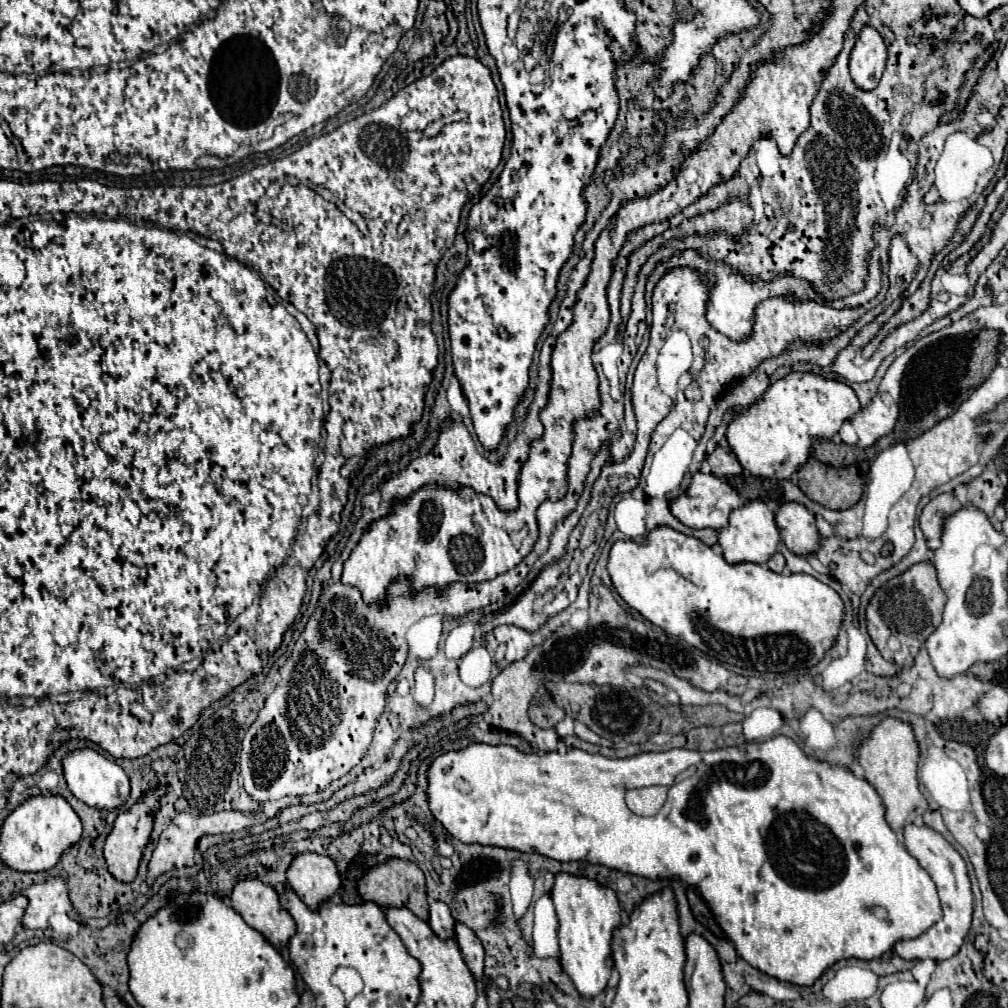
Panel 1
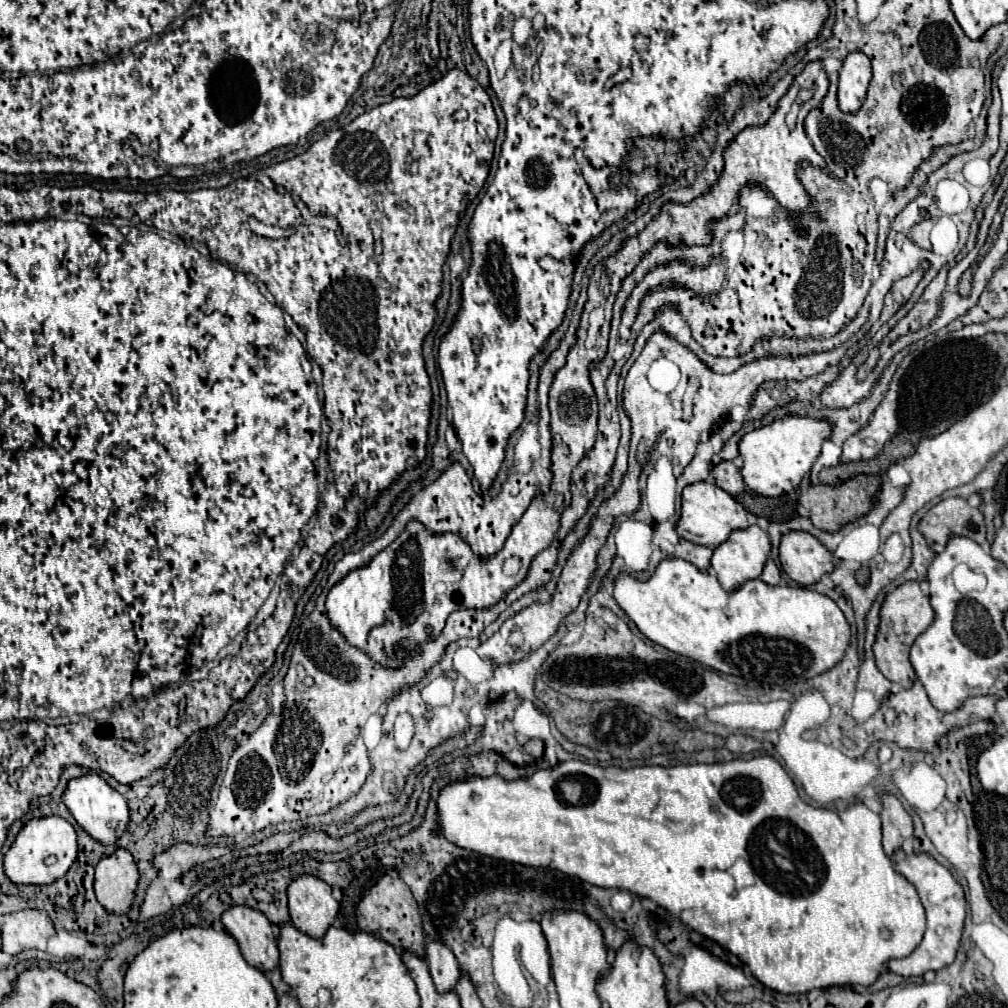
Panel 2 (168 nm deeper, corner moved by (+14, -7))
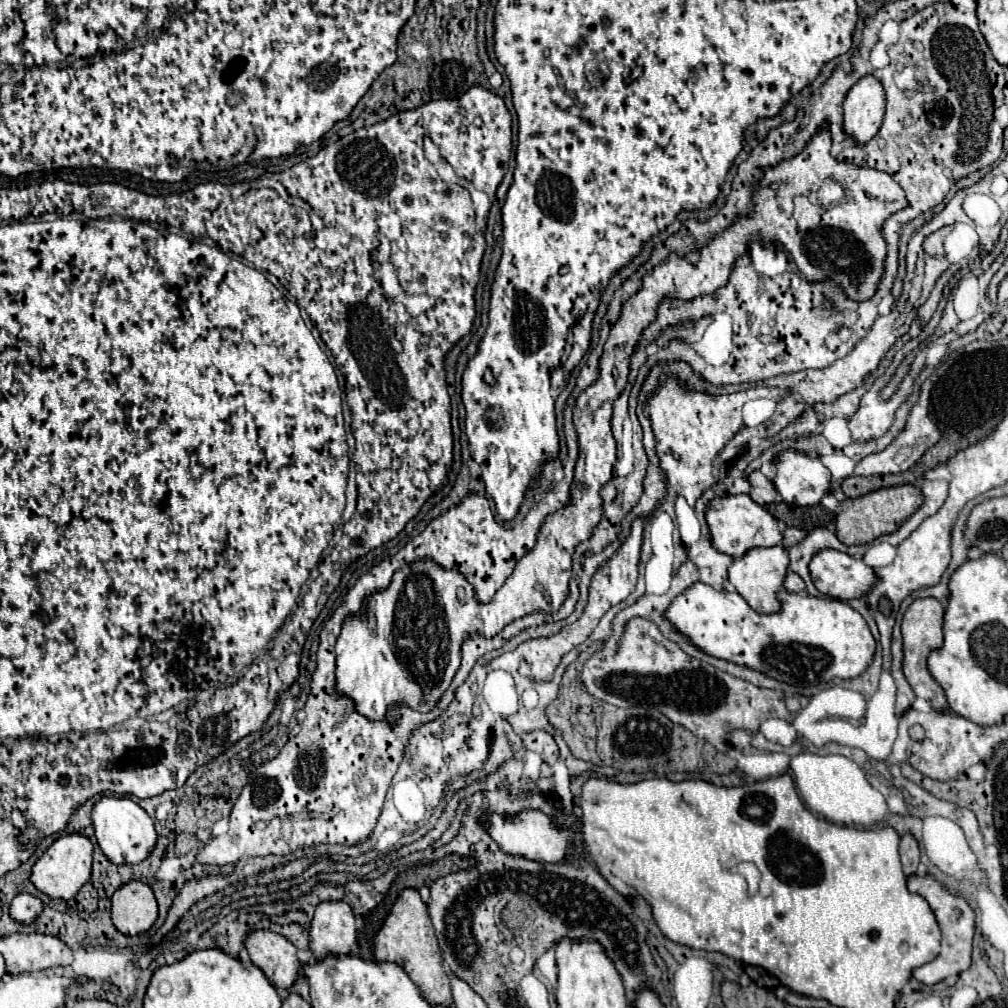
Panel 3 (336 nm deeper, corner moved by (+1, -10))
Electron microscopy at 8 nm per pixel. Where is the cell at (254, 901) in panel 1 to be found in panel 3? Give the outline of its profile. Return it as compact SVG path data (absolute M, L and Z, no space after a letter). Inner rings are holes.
M257 930L249 934L245 948L251 962L263 970L275 988L289 990L299 978L301 962L297 958L297 948L285 936L269 930Z

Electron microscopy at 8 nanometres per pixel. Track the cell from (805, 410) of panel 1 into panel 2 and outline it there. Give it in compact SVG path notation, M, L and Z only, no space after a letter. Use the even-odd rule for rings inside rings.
M784 415L774 419L770 425L748 431L740 443L740 459L744 467L740 467L744 483L758 495L778 497L784 493L792 493L804 479L804 475L812 469L822 443L830 437L834 423L824 417L800 417L800 415Z

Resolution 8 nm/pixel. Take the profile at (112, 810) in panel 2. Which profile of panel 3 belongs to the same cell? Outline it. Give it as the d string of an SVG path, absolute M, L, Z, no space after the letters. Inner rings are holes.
M103 796L91 812L93 826L95 826L95 838L107 860L113 864L139 864L153 852L157 844L157 832L153 826L153 820L149 814L135 804L131 798L107 798Z

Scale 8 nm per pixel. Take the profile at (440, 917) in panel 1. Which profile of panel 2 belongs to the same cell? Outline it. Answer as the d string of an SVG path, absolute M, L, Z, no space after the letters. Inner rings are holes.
M426 937L426 961L430 967L430 975L436 983L436 989L440 993L454 989L458 977L460 977L460 967L458 961L452 953L452 949L438 941L436 937Z

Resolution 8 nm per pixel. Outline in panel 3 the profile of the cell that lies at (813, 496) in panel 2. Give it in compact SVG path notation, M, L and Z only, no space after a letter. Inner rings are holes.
M911 484L881 488L881 490L861 496L861 498L855 498L855 500L847 498L845 502L841 502L843 510L837 514L837 520L835 520L837 538L847 546L869 544L879 536L897 532L901 522L907 520L909 516L913 516L921 504L923 504L923 494L917 486L911 486Z

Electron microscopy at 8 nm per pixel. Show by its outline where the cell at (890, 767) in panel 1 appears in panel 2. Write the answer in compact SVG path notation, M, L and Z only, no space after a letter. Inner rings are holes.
M882 793L882 843L886 855L892 855L906 837L912 835L912 817L906 813L902 803L892 793Z

